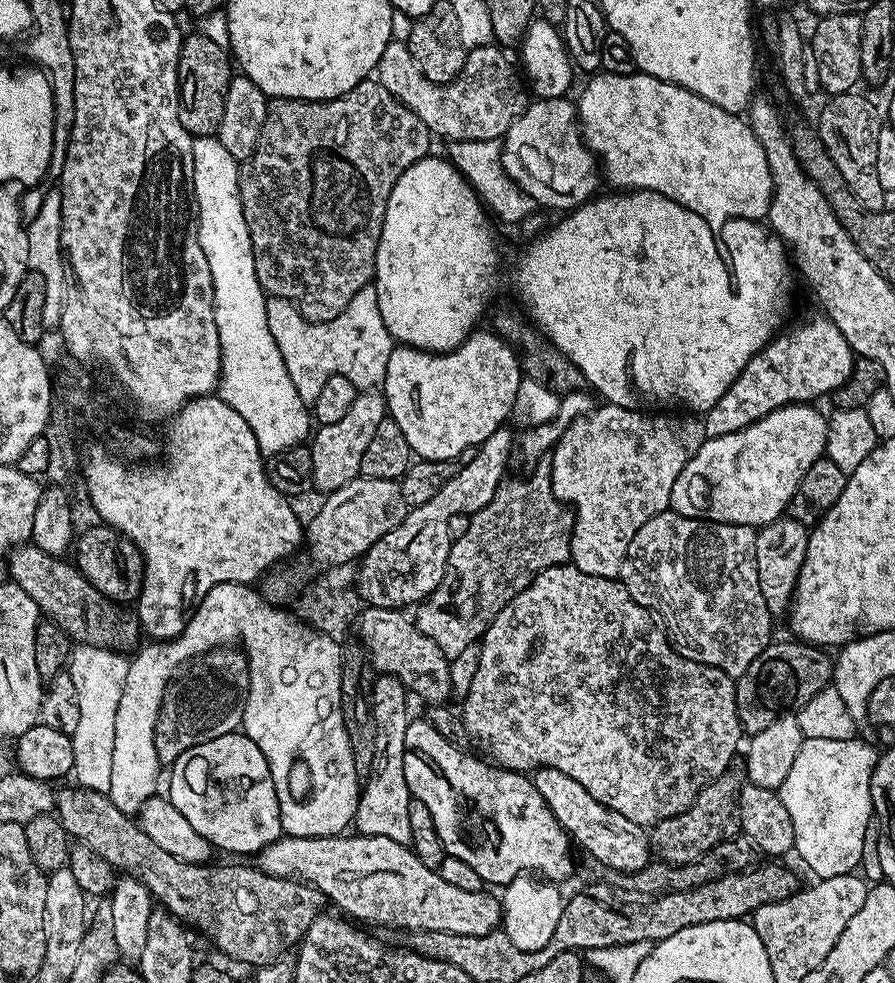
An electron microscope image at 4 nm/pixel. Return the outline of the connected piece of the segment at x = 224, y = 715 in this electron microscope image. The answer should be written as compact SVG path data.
M239 647L208 648L201 656L192 657L164 691L164 701L152 729L151 751L156 752L155 759L160 759L164 766L171 766L186 750L202 742L210 742L210 738L222 738L222 734L237 731L244 723L244 703L247 701L248 658Z

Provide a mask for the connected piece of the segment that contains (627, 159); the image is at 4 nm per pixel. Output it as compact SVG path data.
M639 70L629 76L601 71L589 80L576 104L579 131L602 165L603 179L608 179L613 189L662 194L686 210L694 210L714 230L723 229L730 220L760 222L767 217L772 201L770 166L762 142L743 115L722 110L682 86Z

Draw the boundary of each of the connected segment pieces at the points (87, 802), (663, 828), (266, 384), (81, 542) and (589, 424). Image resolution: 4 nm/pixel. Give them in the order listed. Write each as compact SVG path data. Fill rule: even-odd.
M71 787L55 793L54 809L69 837L106 858L113 869L138 877L173 917L212 936L230 959L251 966L271 964L313 931L326 897L312 885L271 876L255 866L247 868L244 862L224 864L221 868L182 862L182 858L166 854L162 846L154 846L139 823L118 810L108 795Z
M734 762L700 791L692 807L654 825L650 832L650 843L655 855L667 864L688 864L706 854L711 847L737 835L740 832L740 795L745 783L743 763Z
M197 136L192 141L194 154L194 182L192 194L196 210L196 229L202 246L202 254L206 254L206 262L210 262L210 278L214 282L214 322L218 326L218 342L220 343L220 383L218 394L246 418L250 430L254 430L254 438L258 438L261 453L281 452L295 444L303 444L309 439L314 428L314 420L310 415L309 405L302 402L298 390L294 390L294 382L290 382L290 374L286 374L286 362L282 362L282 354L278 354L278 344L266 326L266 306L269 297L264 287L258 282L254 270L254 254L250 242L250 232L246 226L246 218L242 214L240 198L240 164L234 154L226 151L226 146L216 136Z
M96 522L93 528L88 528L81 536L79 533L75 537L75 552L76 567L88 579L90 586L94 586L94 590L101 592L105 598L120 606L128 603L131 605L140 599L144 581L144 559L138 546L134 546L134 542L130 542L130 538L126 538L119 530L103 522Z
M605 403L603 407L593 407L588 415L580 416L572 424L567 425L564 433L558 438L555 447L550 452L550 463L552 465L552 485L555 496L576 513L576 521L572 531L572 559L570 562L575 568L582 570L582 574L594 574L598 578L614 580L620 575L620 563L624 561L624 555L634 538L634 534L638 534L638 530L642 530L642 526L646 526L646 522L650 522L650 518L654 518L659 512L669 511L670 490L674 490L674 482L678 482L678 474L682 474L686 462L690 462L690 458L694 458L694 454L698 454L698 450L703 446L706 437L703 419L692 414L653 414L648 410L623 408L610 403Z

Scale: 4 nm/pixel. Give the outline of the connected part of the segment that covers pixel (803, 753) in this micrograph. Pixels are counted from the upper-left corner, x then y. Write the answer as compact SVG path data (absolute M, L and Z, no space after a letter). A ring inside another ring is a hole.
M868 744L847 745L848 756L824 756L820 764L812 768L813 776L808 776L807 747L798 750L798 758L794 758L794 766L790 766L790 774L786 774L786 782L778 789L782 798L782 806L790 813L790 822L794 822L796 835L795 855L804 859L804 864L813 872L813 877L825 880L835 876L846 876L855 873L860 867L862 858L862 838L866 838L866 826L873 816L872 795L870 794L870 778L874 774L874 766L878 759L877 749Z

